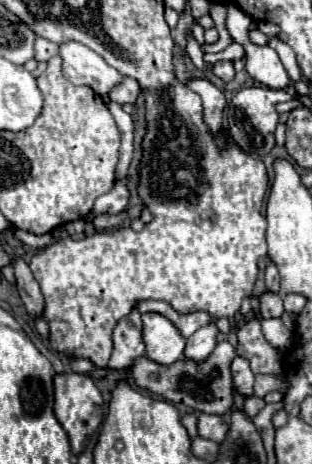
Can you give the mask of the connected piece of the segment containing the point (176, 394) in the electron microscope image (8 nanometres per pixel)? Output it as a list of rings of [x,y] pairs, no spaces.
[[[221,341],[217,343],[209,359],[203,363],[179,359],[173,365],[159,365],[143,357],[143,359],[135,359],[135,363],[129,367],[129,375],[141,389],[161,395],[163,399],[171,403],[183,403],[201,413],[223,415],[223,413],[229,413],[233,407],[233,379],[231,379],[231,369],[229,369],[233,357],[235,357],[235,347],[229,341]]]

